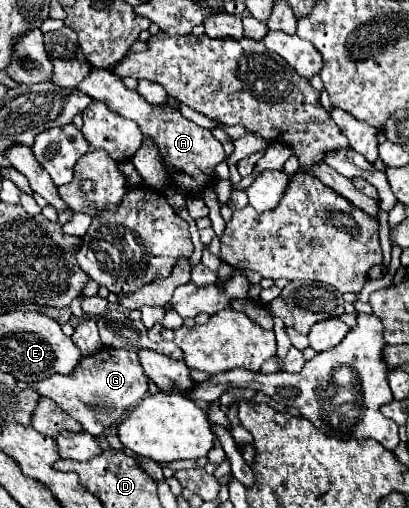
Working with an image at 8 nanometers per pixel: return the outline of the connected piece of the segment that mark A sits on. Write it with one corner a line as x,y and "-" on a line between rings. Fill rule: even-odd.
91,67
89,75
77,85
77,89
87,93
89,97
93,97
95,101
105,101
111,111
135,121
141,127
143,135
153,137
159,145
159,153
163,157
163,163
167,167
171,181
175,185
179,185
183,191
187,191
189,195
197,195
207,185
213,183
213,179
215,179
213,169
215,169
215,165
225,161
225,151
223,151
223,145
211,135
209,129
195,125
193,121
185,119
179,111
171,109
169,105
155,107
155,105
147,103
137,91
127,89
123,85
123,81
107,69

